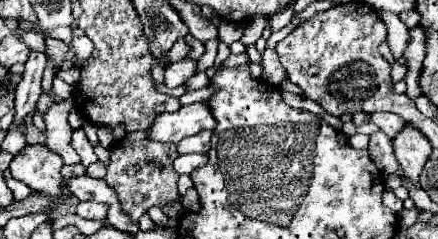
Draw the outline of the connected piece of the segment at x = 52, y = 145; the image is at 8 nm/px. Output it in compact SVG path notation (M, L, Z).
M64 99L60 103L54 103L48 111L46 111L46 147L54 153L58 153L64 163L80 163L78 153L72 149L70 145L70 135L72 135L72 127L68 123L68 113L72 111L74 101L72 99Z

